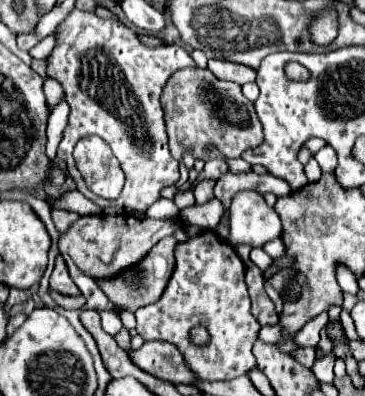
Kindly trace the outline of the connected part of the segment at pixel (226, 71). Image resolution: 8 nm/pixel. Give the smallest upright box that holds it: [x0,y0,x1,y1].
[208,61,256,85]

